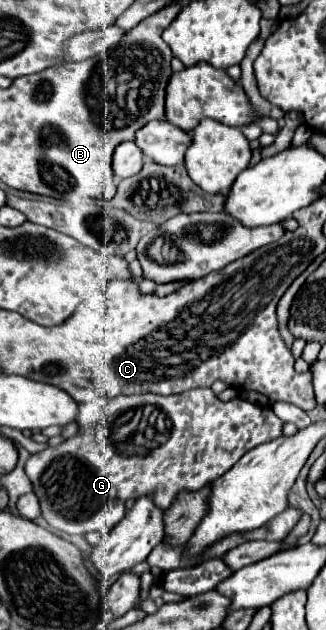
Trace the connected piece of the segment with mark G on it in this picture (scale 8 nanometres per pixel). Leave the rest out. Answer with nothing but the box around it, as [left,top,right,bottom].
[25,388,283,536]

